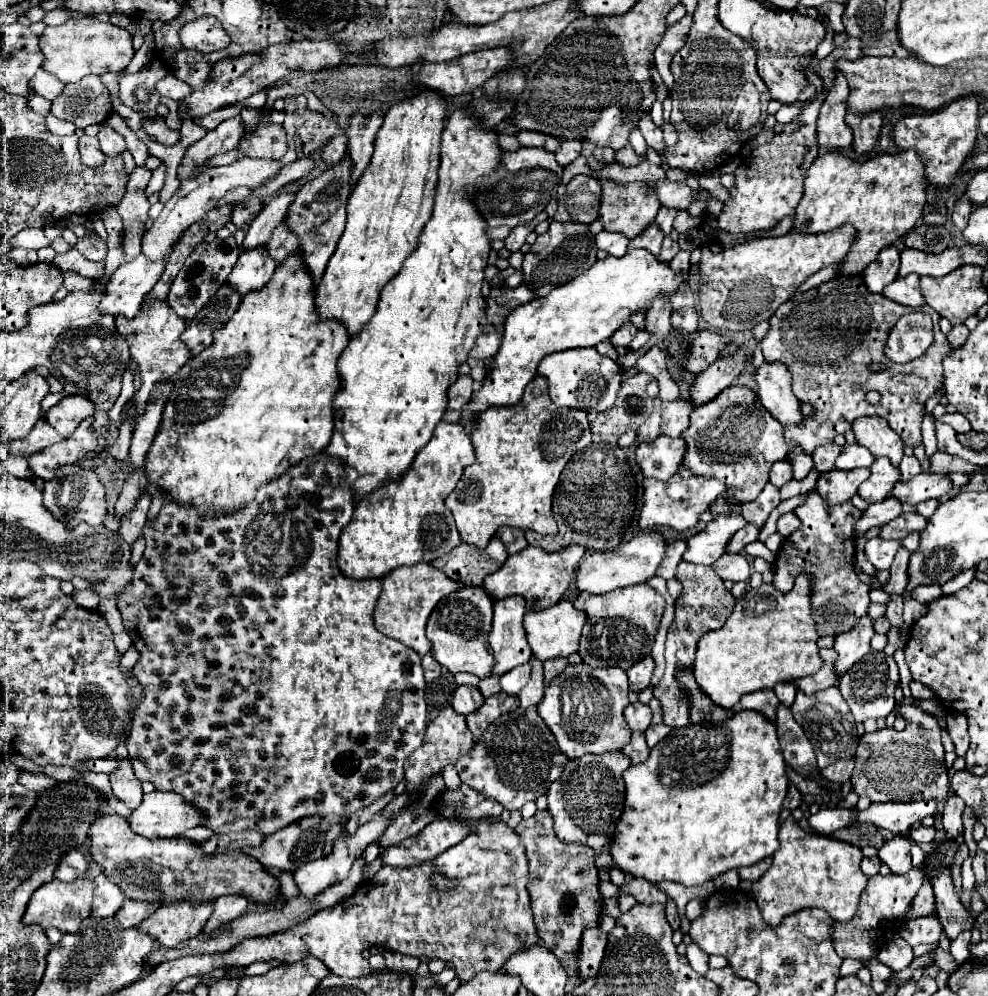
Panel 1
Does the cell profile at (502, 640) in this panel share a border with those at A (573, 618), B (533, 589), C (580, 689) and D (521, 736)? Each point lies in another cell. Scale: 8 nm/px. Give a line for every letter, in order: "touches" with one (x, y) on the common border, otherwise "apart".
A: touches (525, 635)
B: touches (514, 596)
C: apart
D: apart

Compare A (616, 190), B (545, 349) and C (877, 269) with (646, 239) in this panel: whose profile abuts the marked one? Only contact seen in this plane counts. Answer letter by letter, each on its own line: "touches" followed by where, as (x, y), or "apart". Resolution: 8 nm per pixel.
A: touches (642, 232)
B: touches (644, 249)
C: apart

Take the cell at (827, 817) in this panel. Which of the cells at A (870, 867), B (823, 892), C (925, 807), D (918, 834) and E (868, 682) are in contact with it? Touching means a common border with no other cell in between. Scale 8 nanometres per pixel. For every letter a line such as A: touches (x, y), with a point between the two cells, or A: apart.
A: apart
B: touches (820, 834)
C: touches (853, 815)
D: apart
E: apart

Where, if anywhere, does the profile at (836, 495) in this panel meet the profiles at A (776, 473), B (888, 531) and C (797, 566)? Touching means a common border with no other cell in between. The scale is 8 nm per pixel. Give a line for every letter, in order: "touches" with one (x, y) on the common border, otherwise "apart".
A: apart
B: apart
C: touches (827, 501)

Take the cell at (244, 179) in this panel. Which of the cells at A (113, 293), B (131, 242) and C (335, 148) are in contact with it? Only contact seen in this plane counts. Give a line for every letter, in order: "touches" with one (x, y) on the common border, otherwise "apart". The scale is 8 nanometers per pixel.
A: touches (153, 260)
B: touches (140, 243)
C: apart

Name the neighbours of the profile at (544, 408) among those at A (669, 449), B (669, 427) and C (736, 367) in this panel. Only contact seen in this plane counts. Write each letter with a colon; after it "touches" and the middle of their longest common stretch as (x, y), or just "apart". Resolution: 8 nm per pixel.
A: apart
B: apart
C: apart

